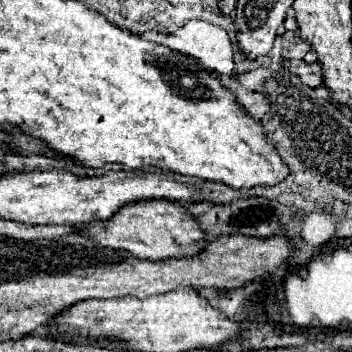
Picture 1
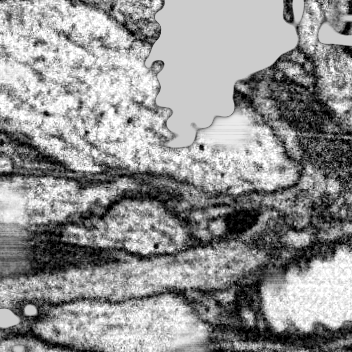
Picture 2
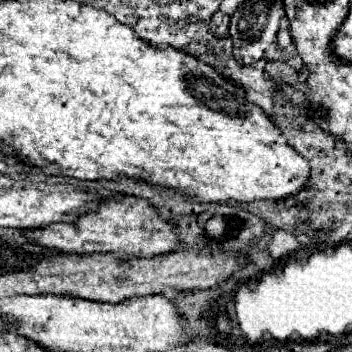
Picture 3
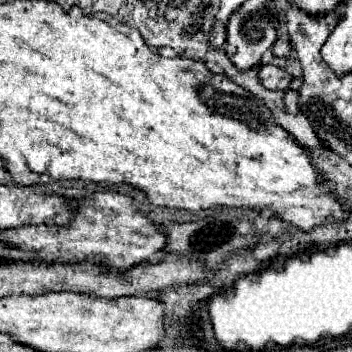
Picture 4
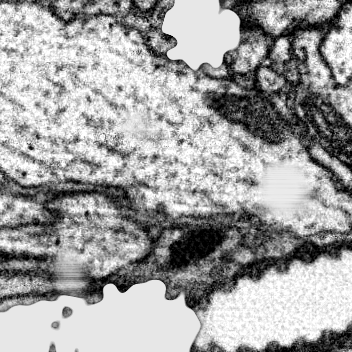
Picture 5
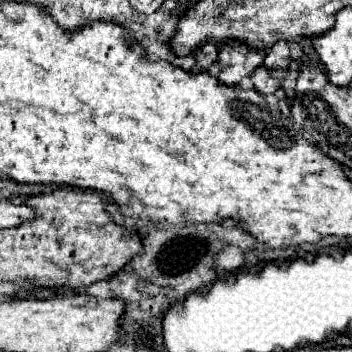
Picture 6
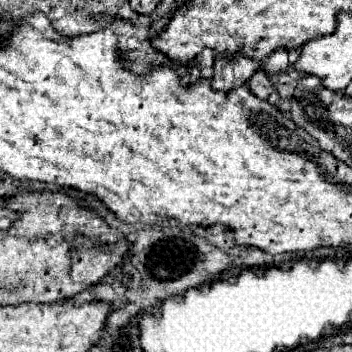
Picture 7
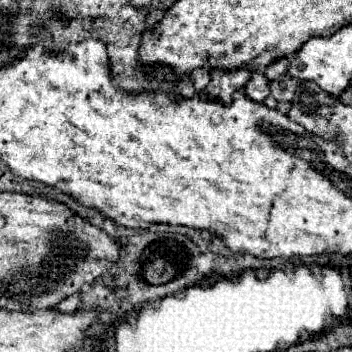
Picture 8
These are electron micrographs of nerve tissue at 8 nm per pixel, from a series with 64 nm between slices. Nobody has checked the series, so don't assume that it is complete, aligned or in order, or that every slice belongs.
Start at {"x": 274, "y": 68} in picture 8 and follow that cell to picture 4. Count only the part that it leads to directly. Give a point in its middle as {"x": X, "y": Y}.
{"x": 282, "y": 47}

